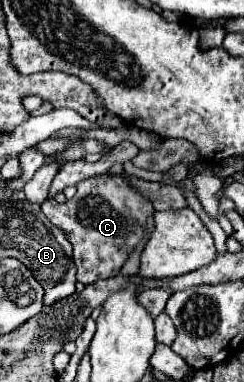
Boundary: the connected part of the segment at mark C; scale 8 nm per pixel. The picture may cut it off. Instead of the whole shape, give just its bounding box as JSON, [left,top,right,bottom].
[42,173,156,285]

